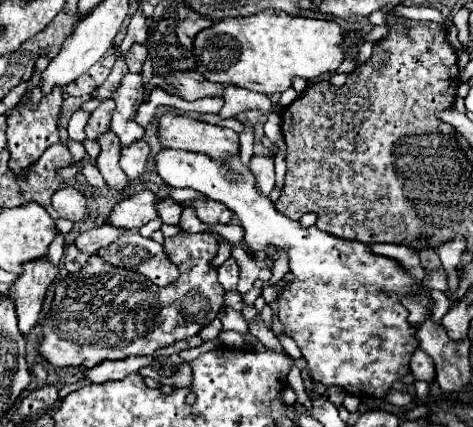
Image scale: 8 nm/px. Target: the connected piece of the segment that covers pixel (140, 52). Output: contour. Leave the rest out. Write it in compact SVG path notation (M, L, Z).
M136 45L128 51L126 55L126 65L130 69L130 73L142 73L142 63L148 57L148 51L144 45Z

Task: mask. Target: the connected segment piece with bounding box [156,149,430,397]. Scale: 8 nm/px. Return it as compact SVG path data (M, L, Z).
M162 149L156 155L156 165L158 175L170 187L190 187L208 195L208 199L226 203L238 215L240 225L244 227L244 241L252 251L264 251L268 245L274 245L276 249L284 247L288 251L294 281L284 289L280 297L278 317L284 325L286 335L290 335L300 347L314 381L342 387L346 393L356 397L386 397L392 385L410 371L410 357L418 349L418 329L408 323L408 309L400 303L400 299L408 295L420 295L420 291L430 293L430 289L416 281L408 271L404 271L404 267L396 263L396 259L376 255L368 245L360 241L346 241L334 235L326 235L314 225L300 227L298 221L284 217L276 211L270 199L264 199L264 195L254 189L252 173L246 165L240 163L240 157L228 159L228 163L220 163L200 153Z

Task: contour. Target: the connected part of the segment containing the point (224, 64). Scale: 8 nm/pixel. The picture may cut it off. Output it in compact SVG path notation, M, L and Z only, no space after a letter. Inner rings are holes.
M266 9L250 17L222 19L200 31L196 39L196 57L200 63L196 63L196 69L214 83L230 83L256 93L274 95L290 89L294 77L312 81L320 75L334 73L346 53L344 33L336 21L294 17L278 9Z

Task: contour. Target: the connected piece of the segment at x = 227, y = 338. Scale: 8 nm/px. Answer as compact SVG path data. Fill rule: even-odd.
M222 331L220 333L220 339L232 347L232 349L240 349L242 347L242 333L236 333L236 331Z

